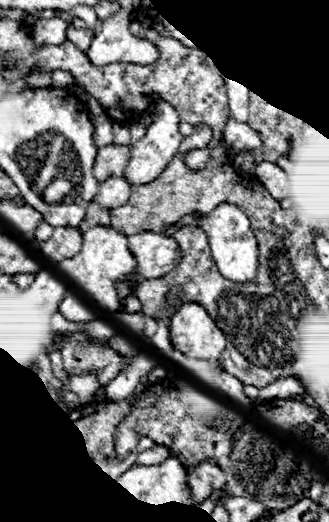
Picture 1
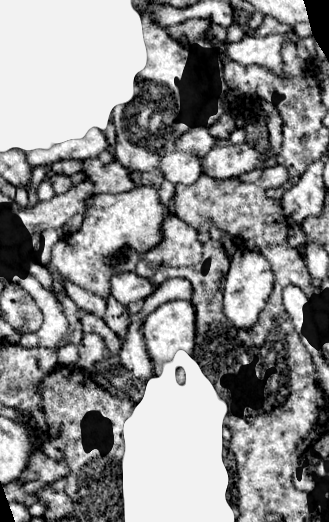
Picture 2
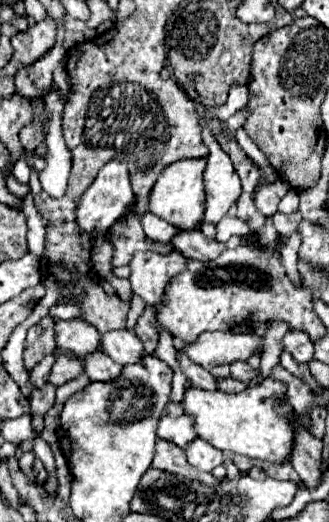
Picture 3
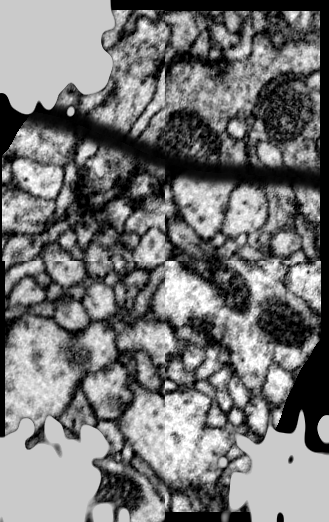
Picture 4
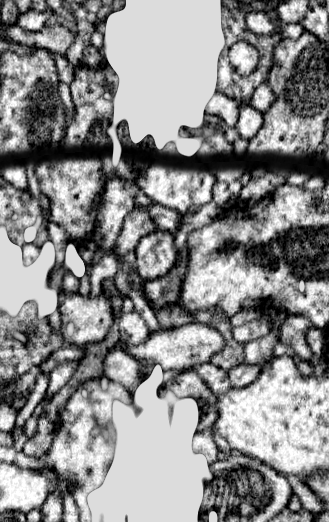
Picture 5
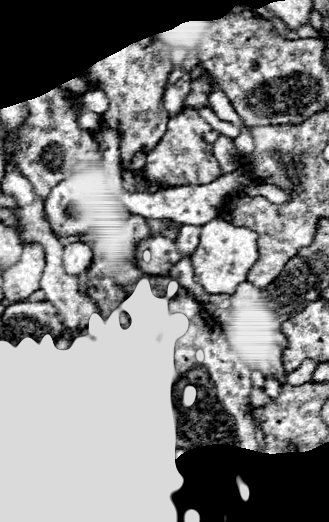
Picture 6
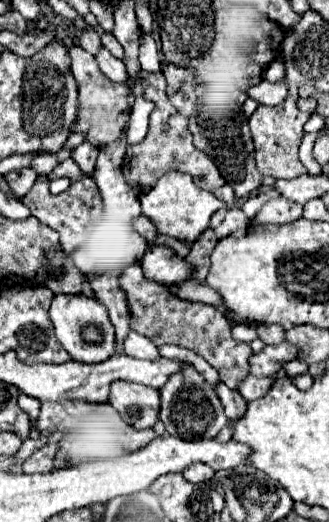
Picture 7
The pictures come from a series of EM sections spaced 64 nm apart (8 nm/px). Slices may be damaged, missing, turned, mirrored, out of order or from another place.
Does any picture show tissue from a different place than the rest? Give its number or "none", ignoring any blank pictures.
none

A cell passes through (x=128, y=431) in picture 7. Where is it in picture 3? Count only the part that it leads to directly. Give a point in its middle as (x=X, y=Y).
(x=167, y=457)

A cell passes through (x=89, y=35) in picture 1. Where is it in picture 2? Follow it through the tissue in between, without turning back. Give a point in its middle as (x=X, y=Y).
(x=235, y=32)

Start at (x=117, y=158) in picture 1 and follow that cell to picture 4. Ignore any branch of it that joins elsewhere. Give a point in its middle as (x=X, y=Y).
(x=69, y=315)

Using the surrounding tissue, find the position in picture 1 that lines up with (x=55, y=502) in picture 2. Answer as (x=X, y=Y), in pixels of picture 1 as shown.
(x=226, y=510)

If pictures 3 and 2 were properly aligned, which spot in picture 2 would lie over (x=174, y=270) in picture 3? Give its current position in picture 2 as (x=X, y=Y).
(x=152, y=256)

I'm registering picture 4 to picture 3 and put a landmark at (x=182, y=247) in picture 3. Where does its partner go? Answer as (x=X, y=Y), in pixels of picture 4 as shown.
(x=183, y=243)

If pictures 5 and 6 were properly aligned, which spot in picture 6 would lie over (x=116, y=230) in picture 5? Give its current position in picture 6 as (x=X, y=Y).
(x=162, y=209)

